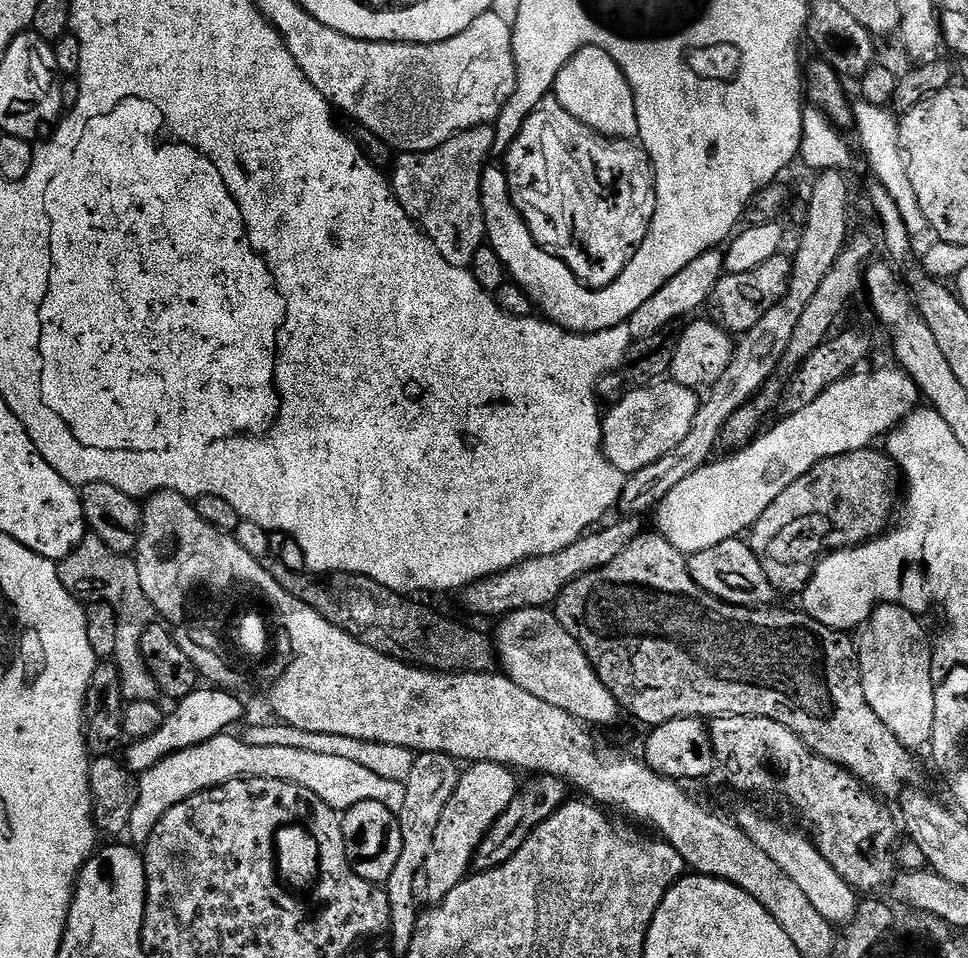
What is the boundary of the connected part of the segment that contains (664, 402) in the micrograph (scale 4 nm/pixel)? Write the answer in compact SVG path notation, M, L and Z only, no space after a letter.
M660 382L655 386L636 386L633 392L626 393L609 412L607 409L603 417L604 457L617 468L622 462L624 448L628 448L628 440L634 436L644 436L642 430L644 426L652 426L652 463L658 463L665 456L673 455L679 449L680 443L690 434L691 423L698 407L696 396L697 393L693 389L683 388L675 382Z

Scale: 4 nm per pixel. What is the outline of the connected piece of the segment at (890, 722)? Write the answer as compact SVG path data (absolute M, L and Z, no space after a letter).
M882 604L872 613L872 619L869 623L863 625L859 629L858 635L858 655L860 657L860 681L862 682L862 690L866 694L866 702L870 706L870 710L874 710L874 714L878 714L878 718L886 726L886 730L890 730L890 734L894 734L894 738L898 738L898 742L902 747L909 750L915 750L929 743L934 730L934 710L936 709L936 685L937 681L932 680L932 668L934 672L934 656L932 660L932 652L928 649L928 636L924 633L924 628L920 625L921 617L915 612L907 612L906 609L900 608L896 604Z

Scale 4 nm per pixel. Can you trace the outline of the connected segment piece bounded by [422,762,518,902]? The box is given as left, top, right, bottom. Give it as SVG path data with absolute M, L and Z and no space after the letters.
M476 762L469 768L472 769L461 775L454 798L450 798L446 810L442 810L442 822L438 822L438 830L434 830L434 846L430 846L430 858L426 858L422 876L425 881L428 879L428 896L432 902L445 900L450 890L466 879L479 844L518 793L517 773L513 769L487 762Z

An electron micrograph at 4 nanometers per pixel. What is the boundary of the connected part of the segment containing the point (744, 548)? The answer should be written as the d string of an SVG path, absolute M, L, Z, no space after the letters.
M740 538L718 542L718 546L710 546L710 550L691 553L688 556L688 569L694 582L698 582L702 590L706 590L714 598L725 600L727 604L758 608L771 605L775 601L772 599L778 596L777 589L766 578L757 549Z

